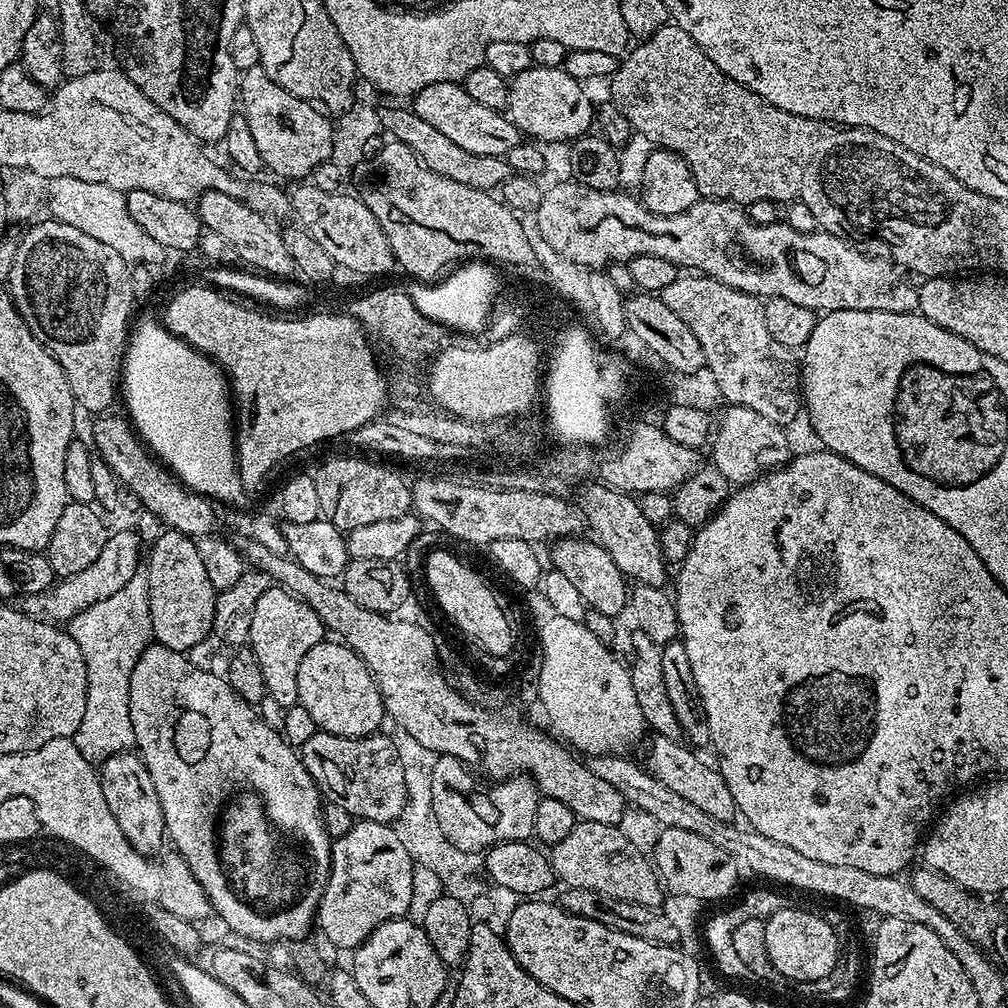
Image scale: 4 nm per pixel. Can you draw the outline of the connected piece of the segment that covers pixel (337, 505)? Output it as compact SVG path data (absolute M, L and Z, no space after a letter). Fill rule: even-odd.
M332 456L317 472L318 506L321 517L341 530L370 526L370 522L386 522L386 518L409 515L412 508L412 490L392 468L359 460L356 456Z

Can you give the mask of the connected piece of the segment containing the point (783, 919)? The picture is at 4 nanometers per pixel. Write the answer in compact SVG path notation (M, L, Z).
M789 906L764 921L765 950L777 977L792 980L796 984L814 983L826 978L840 957L840 944L819 911L807 912L804 908Z

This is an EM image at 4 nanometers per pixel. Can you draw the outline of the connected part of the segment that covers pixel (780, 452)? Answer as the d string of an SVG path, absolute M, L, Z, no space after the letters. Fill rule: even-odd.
M728 404L725 409L720 420L718 416L715 421L714 435L710 440L711 467L721 472L733 485L739 486L788 463L788 436L781 425L770 422L770 418L762 418L762 414L746 406Z

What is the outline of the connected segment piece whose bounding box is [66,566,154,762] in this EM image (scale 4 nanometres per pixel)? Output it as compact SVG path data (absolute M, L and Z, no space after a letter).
M137 568L134 578L110 594L110 598L102 598L102 602L94 602L86 610L82 610L67 625L66 631L78 642L78 650L82 650L82 658L86 662L86 714L82 714L82 726L78 726L74 737L80 753L93 762L99 762L119 752L131 752L136 748L134 726L130 722L130 674L134 674L134 666L145 648L153 643L152 619L150 618L150 598L148 597L148 569Z

